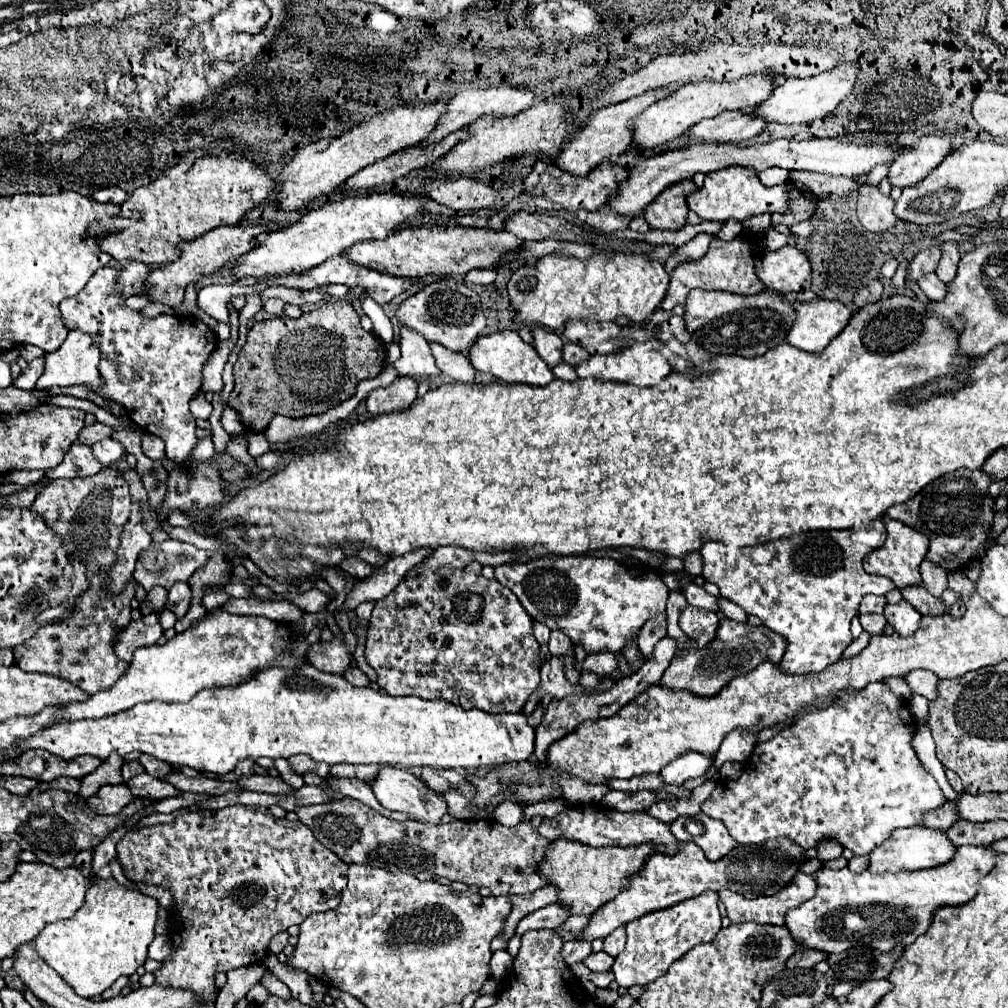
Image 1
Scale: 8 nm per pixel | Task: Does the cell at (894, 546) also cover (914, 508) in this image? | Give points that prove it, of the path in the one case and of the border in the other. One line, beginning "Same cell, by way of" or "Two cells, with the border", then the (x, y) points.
Two cells, with the border (884, 516), (897, 520), (928, 537), (930, 547), (926, 554), (926, 559)

